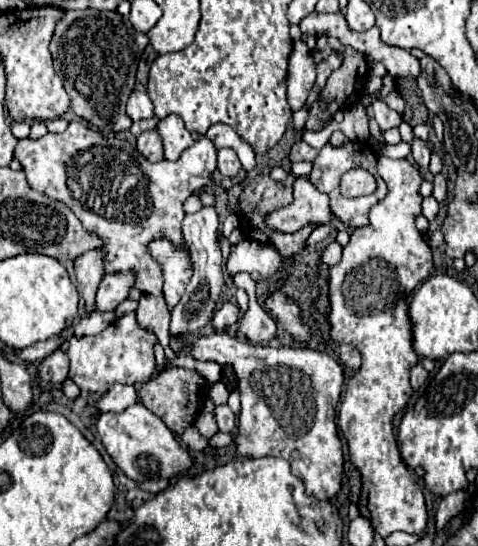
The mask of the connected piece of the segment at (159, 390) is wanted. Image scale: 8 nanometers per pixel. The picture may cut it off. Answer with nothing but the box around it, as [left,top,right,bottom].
[139,367,209,435]

